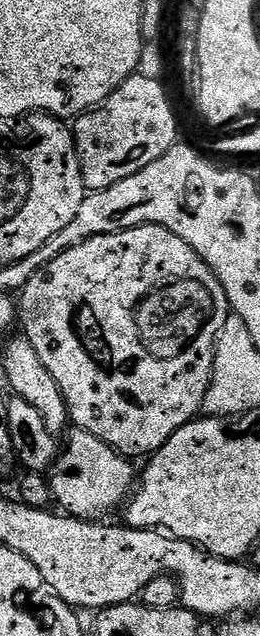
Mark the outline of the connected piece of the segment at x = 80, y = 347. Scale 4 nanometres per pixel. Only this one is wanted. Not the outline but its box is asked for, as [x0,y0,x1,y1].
[16,224,232,458]

